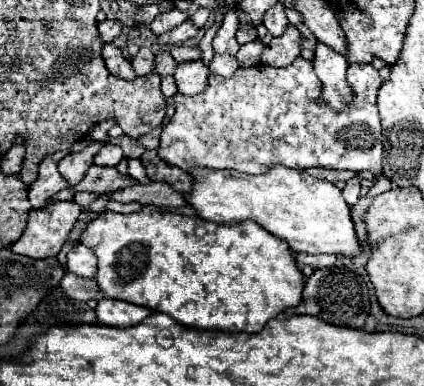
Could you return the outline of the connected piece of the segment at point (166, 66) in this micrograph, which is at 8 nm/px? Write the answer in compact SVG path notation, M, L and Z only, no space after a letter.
M162 51L156 55L156 73L158 75L174 75L176 71L176 61L168 51Z

